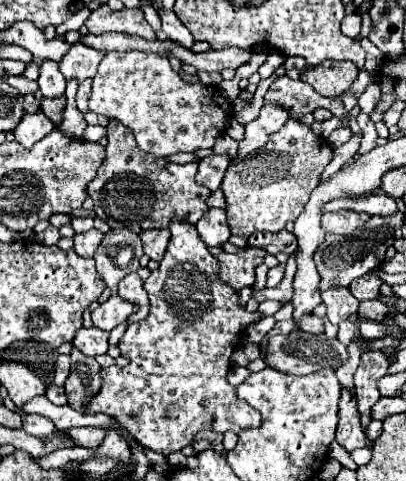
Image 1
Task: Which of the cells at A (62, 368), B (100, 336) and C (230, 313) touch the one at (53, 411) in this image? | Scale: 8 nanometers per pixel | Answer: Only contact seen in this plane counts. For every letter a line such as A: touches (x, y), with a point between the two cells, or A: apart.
A: apart
B: apart
C: touches (101, 413)

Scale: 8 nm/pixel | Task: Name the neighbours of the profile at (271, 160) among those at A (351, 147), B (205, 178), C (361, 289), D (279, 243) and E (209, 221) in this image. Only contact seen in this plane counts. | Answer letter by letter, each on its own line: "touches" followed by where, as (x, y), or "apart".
A: touches (327, 165)
B: touches (223, 175)
C: apart
D: touches (265, 231)
E: touches (227, 223)

